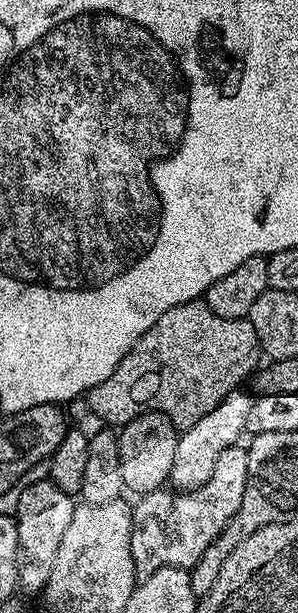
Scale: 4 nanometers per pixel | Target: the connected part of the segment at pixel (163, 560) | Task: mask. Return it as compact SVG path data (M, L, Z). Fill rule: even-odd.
M237 445L222 449L218 461L214 461L214 471L210 473L210 481L206 485L194 487L190 491L161 489L151 491L149 495L141 495L132 507L132 528L130 529L130 553L134 559L137 576L143 577L163 567L183 567L190 569L198 565L198 557L210 549L210 545L226 529L230 517L238 513L238 505L242 505L242 493L246 489L248 476L248 447Z

